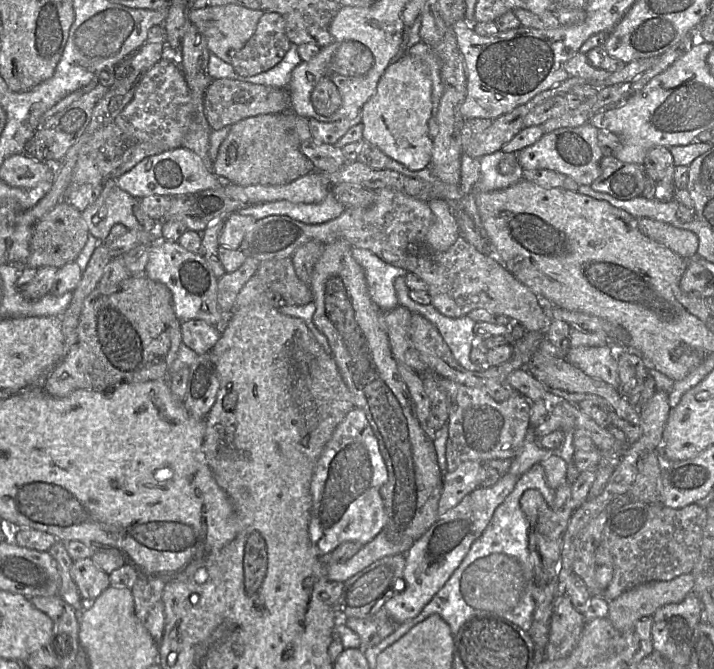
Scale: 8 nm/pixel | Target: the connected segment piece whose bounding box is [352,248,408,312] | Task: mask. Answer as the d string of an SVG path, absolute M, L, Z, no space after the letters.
M352 248L352 256L362 267L369 294L373 302L383 311L390 311L399 305L394 280L408 271L391 265L370 250Z

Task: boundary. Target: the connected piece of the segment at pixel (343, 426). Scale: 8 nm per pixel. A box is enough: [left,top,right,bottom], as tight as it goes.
[308,407,388,556]

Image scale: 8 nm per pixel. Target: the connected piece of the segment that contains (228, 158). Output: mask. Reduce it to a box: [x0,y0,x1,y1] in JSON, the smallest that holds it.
[211,113,315,186]

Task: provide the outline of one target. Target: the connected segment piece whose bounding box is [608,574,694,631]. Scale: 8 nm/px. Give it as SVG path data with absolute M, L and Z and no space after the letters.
M692 574L640 584L609 601L608 619L615 629L627 631L642 617L653 616L661 606L682 602L693 589Z

